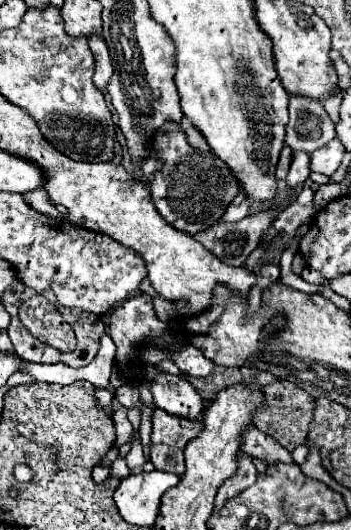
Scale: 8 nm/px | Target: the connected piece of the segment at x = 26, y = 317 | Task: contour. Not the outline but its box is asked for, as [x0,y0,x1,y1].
[19,295,77,353]

